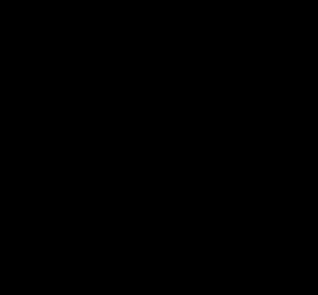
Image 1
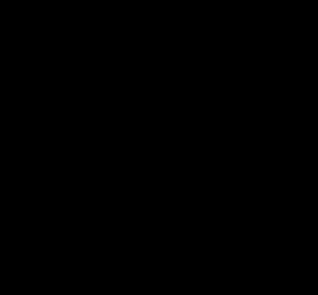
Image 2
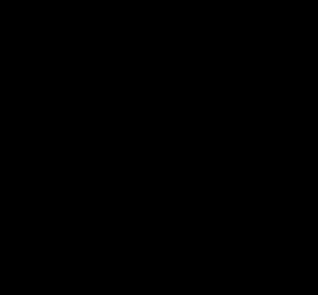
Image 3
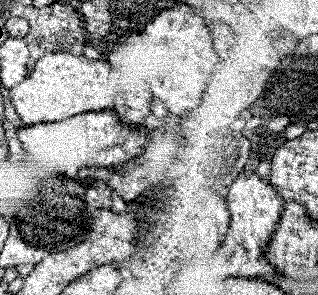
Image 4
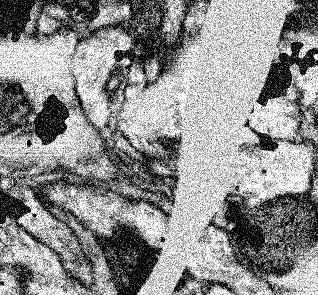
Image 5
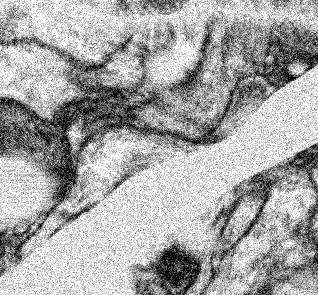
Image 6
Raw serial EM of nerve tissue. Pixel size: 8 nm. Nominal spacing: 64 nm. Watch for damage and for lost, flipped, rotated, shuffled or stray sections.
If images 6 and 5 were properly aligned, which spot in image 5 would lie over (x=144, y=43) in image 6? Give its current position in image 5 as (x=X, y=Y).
(x=126, y=97)

